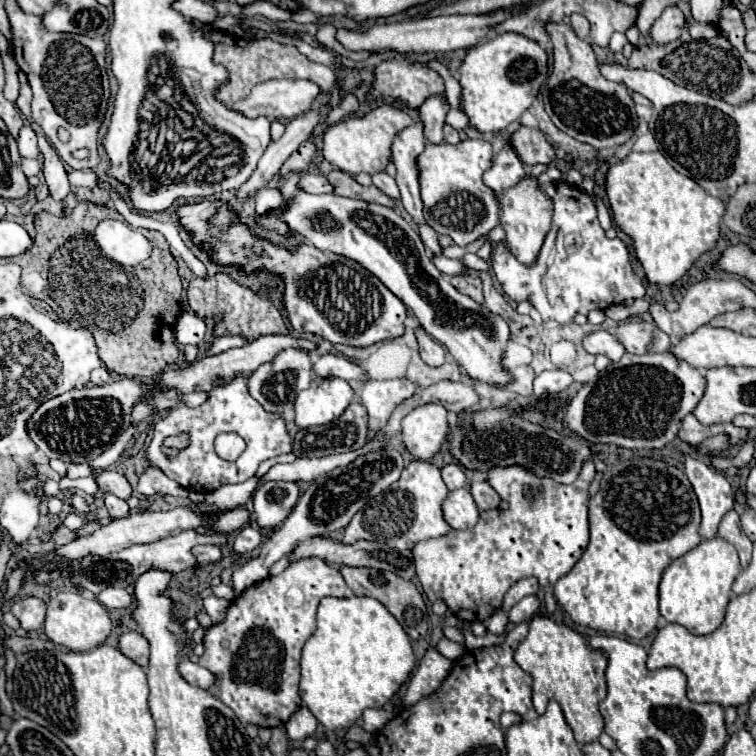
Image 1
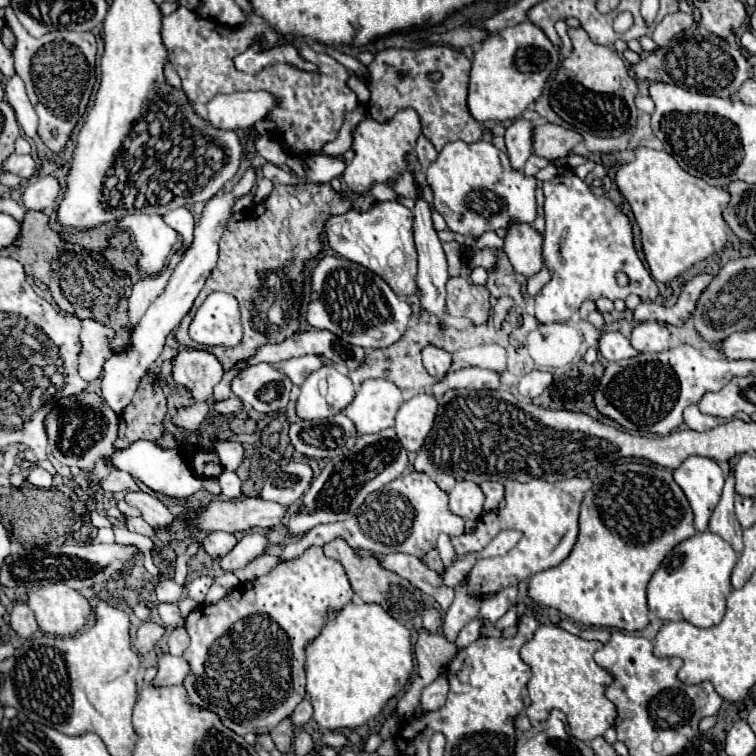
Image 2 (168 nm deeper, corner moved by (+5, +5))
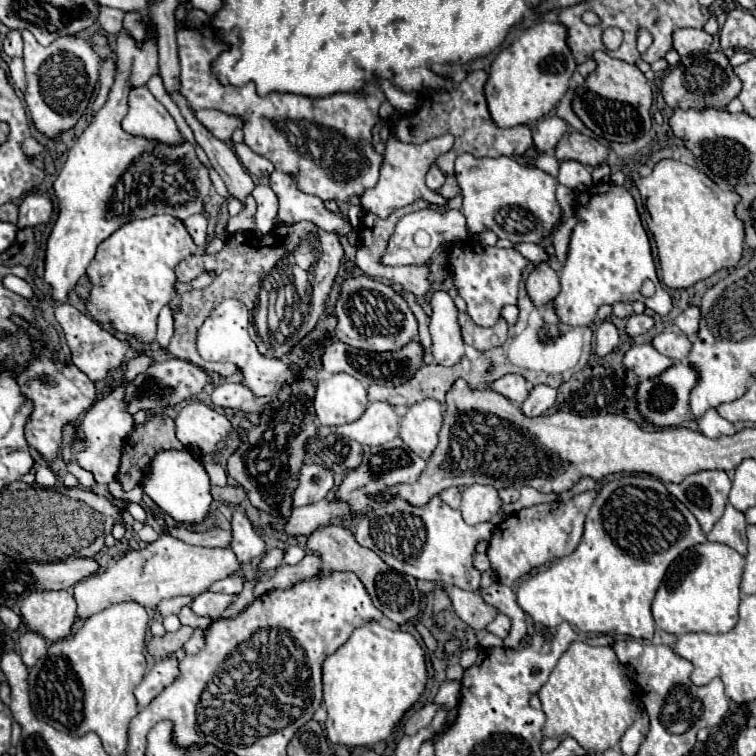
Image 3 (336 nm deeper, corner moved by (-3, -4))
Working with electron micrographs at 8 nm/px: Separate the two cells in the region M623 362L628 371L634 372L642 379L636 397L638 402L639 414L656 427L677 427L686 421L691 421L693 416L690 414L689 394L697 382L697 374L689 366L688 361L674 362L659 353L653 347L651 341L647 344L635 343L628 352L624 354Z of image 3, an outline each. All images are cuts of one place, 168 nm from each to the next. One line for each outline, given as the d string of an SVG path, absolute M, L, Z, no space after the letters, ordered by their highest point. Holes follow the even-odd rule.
M651 341L647 344L635 343L628 352L624 354L623 362L628 371L634 372L640 379L652 379L664 374L665 370L673 366L674 361L659 353L653 347Z
M688 361L674 362L671 368L665 370L664 374L652 379L642 379L636 397L639 414L656 427L677 427L686 421L691 421L689 394L697 382L697 374L689 366Z

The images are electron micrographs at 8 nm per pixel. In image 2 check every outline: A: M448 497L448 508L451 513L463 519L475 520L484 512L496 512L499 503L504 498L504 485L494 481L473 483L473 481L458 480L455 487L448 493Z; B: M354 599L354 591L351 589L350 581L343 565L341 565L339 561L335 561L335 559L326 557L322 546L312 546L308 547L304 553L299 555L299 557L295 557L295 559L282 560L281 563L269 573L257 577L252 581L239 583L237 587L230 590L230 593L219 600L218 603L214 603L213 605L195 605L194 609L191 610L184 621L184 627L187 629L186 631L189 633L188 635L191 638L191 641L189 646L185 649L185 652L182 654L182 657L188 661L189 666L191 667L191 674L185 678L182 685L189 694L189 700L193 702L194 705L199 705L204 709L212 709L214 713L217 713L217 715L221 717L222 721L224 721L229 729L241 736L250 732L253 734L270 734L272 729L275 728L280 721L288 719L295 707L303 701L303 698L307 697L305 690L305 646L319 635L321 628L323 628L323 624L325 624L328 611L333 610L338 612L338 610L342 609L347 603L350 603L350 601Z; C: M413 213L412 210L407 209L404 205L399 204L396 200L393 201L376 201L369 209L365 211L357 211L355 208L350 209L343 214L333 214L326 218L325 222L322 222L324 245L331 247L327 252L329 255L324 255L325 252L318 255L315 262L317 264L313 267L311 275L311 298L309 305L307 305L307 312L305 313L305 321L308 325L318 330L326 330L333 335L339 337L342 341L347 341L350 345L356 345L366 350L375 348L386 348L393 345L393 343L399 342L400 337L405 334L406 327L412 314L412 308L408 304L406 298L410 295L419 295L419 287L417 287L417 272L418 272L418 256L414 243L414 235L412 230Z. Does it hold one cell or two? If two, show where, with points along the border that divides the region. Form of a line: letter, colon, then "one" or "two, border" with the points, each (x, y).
A: two, border (478, 483), (484, 495), (482, 504), (484, 511)
B: one
C: two, border (330, 252), (338, 253), (371, 269), (393, 291), (405, 299)

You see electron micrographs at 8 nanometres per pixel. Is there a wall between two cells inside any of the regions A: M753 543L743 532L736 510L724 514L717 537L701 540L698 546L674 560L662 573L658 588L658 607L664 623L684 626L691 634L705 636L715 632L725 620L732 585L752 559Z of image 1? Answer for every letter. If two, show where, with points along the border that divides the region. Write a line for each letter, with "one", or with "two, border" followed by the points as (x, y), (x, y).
A: two, border (717, 537), (722, 537), (735, 549), (739, 563), (743, 567)

